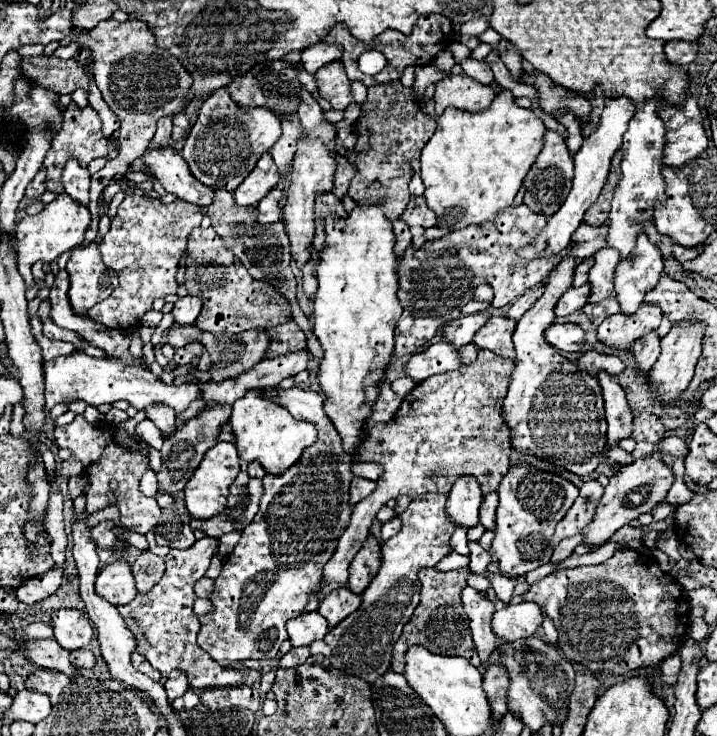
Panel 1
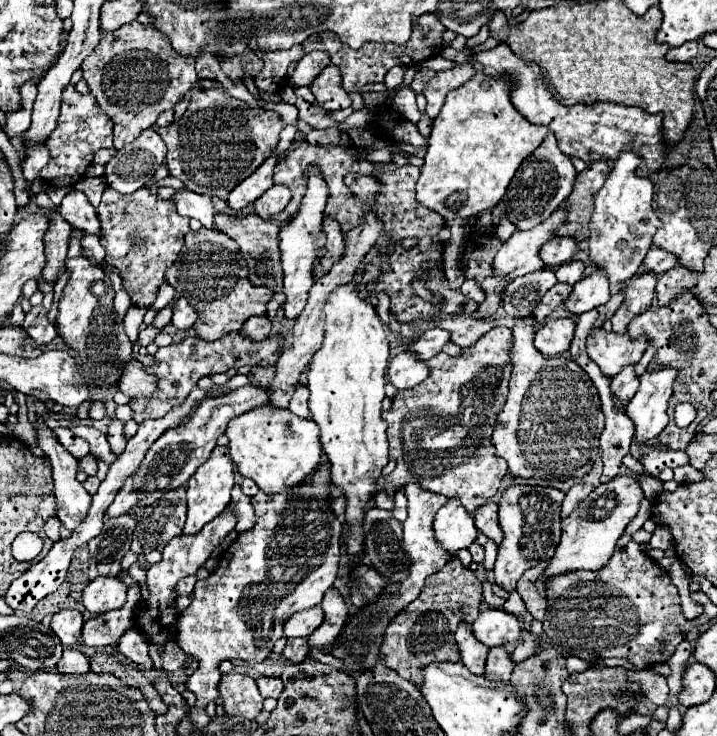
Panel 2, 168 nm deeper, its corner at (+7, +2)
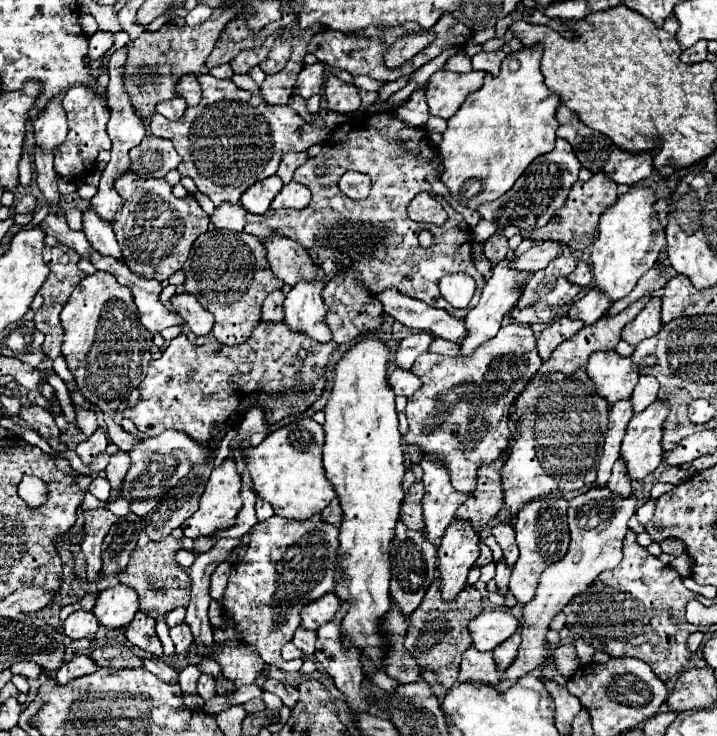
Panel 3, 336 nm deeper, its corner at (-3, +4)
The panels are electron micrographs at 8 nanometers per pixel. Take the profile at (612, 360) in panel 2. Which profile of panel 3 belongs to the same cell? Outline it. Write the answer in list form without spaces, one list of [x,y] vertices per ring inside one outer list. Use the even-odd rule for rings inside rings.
[[[616,351],[592,353],[586,365],[588,377],[596,383],[598,395],[606,397],[608,403],[632,397],[632,391],[640,379],[638,367],[630,357],[622,357]]]

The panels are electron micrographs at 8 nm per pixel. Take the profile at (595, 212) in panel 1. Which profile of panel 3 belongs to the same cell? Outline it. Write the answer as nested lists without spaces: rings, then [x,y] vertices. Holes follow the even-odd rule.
[[[596,173],[592,175],[588,181],[578,181],[568,199],[566,199],[566,205],[562,205],[562,209],[558,209],[558,213],[554,213],[554,217],[550,219],[548,225],[544,225],[542,229],[536,229],[536,231],[522,231],[522,237],[530,237],[530,239],[542,239],[542,241],[562,241],[566,243],[570,249],[580,249],[584,251],[588,245],[594,243],[596,239],[596,229],[598,229],[598,217],[600,213],[612,205],[618,197],[618,191],[616,191],[616,183],[610,181],[610,177],[606,177],[606,173]]]

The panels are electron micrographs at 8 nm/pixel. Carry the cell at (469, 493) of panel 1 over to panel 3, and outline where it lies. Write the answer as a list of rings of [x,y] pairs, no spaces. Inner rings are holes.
[[[454,519],[448,527],[446,533],[442,537],[442,545],[438,549],[438,571],[440,571],[440,579],[442,579],[442,599],[450,601],[456,597],[456,593],[464,587],[468,571],[472,569],[474,561],[480,555],[480,535],[474,533],[474,527],[470,525],[470,521],[458,521]]]

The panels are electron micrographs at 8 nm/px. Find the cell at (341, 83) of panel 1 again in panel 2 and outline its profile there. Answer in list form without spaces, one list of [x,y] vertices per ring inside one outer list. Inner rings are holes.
[[[328,65],[314,79],[314,83],[310,85],[310,91],[314,93],[320,107],[324,107],[326,111],[338,111],[338,109],[344,109],[344,107],[352,105],[348,93],[344,91],[344,87],[340,83],[340,73],[332,65]]]

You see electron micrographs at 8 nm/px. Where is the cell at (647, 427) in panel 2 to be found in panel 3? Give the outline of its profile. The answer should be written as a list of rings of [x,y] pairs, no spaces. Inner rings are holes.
[[[656,399],[650,407],[636,413],[626,429],[620,457],[626,461],[630,479],[644,479],[662,461],[662,431],[670,415],[670,403]]]

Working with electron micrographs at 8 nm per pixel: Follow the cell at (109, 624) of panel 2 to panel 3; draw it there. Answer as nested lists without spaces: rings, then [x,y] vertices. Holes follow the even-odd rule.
[[[86,638],[72,641],[72,643],[66,648],[64,659],[66,661],[70,661],[74,656],[74,653],[86,650],[93,645],[94,645],[93,640]]]

